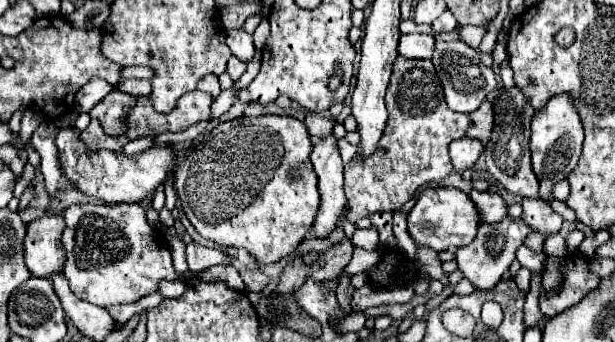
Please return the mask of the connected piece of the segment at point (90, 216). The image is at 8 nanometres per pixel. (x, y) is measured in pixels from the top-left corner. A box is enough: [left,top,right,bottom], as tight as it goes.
[62,203,244,307]

